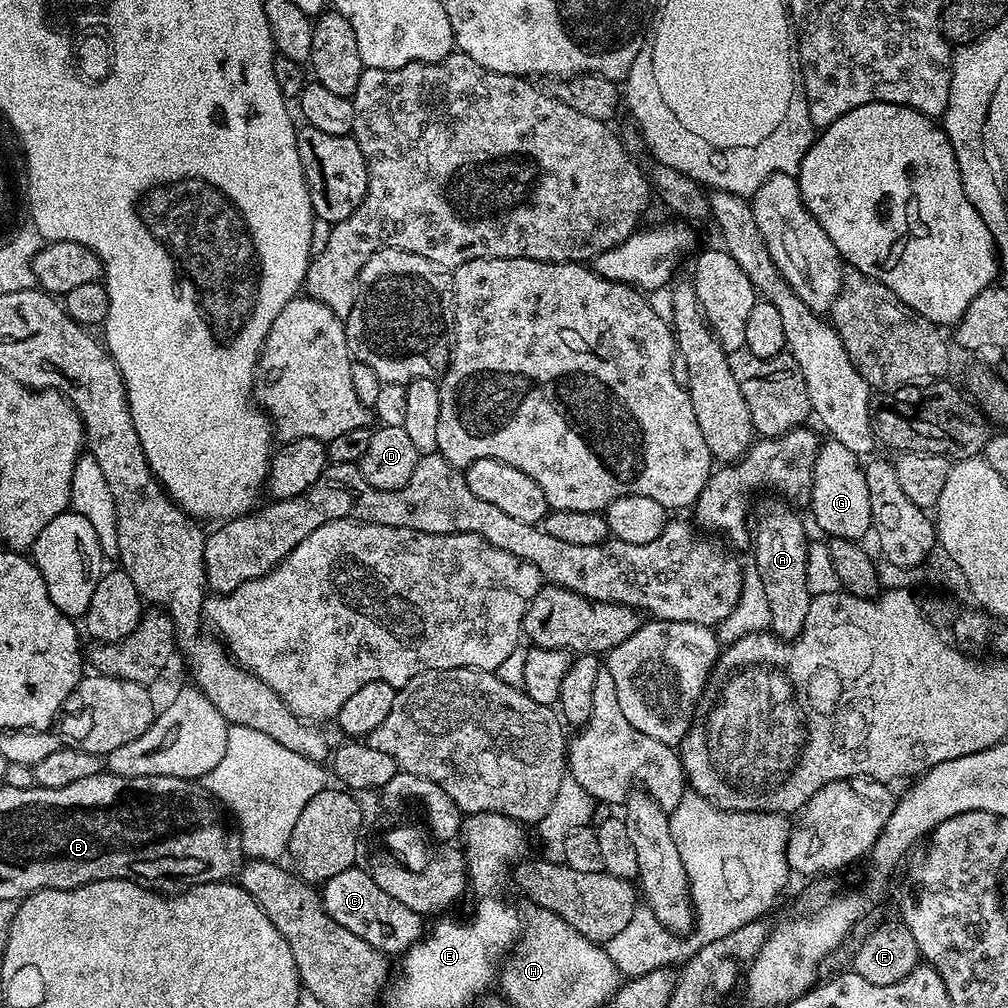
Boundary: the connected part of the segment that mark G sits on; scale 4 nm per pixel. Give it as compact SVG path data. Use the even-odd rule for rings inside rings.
M828 438L821 443L814 462L811 508L812 516L825 532L825 537L860 542L864 535L869 535L872 515L862 460L855 452L846 450L842 442Z

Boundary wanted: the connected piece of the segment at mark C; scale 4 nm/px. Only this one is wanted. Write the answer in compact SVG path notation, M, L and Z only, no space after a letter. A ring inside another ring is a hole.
M360 866L342 870L342 874L334 874L322 885L322 899L326 914L338 922L338 926L346 926L350 934L358 934L362 942L370 942L374 950L385 954L403 954L409 948L420 943L426 932L425 917L414 910L406 910L402 902L397 902L386 894L386 890L378 887L371 873Z

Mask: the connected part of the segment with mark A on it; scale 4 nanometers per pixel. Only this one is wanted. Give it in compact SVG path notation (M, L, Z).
M779 499L760 508L760 521L754 524L754 548L756 565L754 571L760 576L764 600L770 608L771 635L795 638L800 635L810 610L813 595L808 590L808 545L810 536L804 533L804 524L796 512L791 512Z

